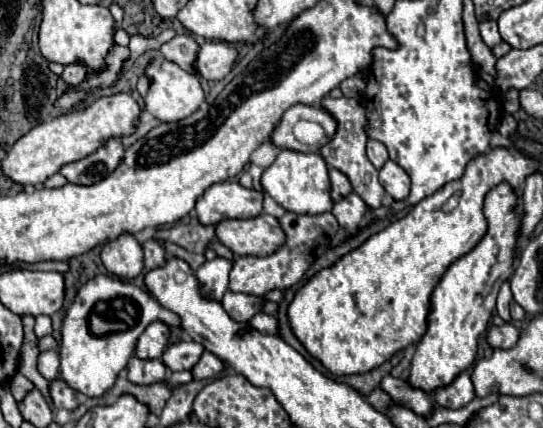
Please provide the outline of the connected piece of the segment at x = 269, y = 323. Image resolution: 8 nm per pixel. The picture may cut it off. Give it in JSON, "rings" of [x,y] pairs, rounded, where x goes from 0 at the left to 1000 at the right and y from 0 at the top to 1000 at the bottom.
{"rings":[[[473,731],[444,778],[451,778],[451,773],[477,773],[477,778],[510,783],[510,745],[499,736],[488,736],[488,731]]]}

